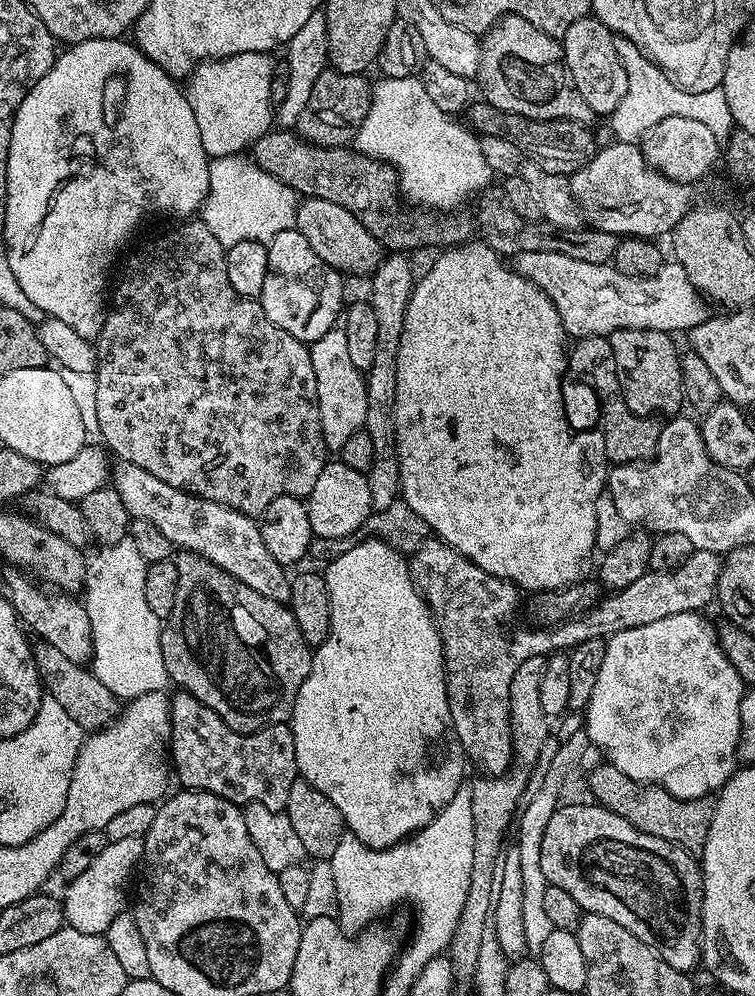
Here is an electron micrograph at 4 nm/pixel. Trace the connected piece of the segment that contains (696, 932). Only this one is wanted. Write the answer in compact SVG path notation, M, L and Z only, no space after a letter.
M561 803L559 808L546 823L545 838L542 839L542 871L549 884L562 886L574 902L584 912L603 914L618 922L618 926L626 926L634 938L646 942L674 970L685 974L691 973L692 967L700 960L700 944L702 933L702 898L704 897L704 874L691 851L680 848L676 844L666 842L662 838L654 838L654 834L642 834L626 818L618 818L601 804Z

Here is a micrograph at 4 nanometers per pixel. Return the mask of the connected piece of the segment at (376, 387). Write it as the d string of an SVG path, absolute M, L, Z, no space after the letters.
M404 254L385 255L382 263L371 273L372 296L370 302L374 306L374 315L378 322L378 346L374 346L374 366L366 370L366 422L363 431L370 434L374 441L374 466L366 474L370 482L370 498L373 509L390 506L400 496L400 458L396 455L396 399L398 398L398 346L402 338L402 326L406 322L406 306L412 296L414 276L412 264Z

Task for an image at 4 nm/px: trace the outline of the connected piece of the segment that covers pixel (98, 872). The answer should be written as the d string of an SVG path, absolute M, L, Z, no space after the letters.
M141 837L122 838L113 840L98 854L97 860L90 865L78 878L67 881L62 903L64 906L64 918L67 927L74 930L82 930L82 934L94 934L103 936L104 931L114 922L114 918L120 912L125 911L130 900L130 888L128 883L133 883L134 873L141 863L144 854L144 842Z

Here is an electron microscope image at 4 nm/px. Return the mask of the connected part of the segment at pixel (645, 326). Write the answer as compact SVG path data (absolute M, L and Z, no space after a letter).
M530 250L515 256L514 271L534 282L534 286L554 302L565 333L572 338L608 336L618 330L684 334L706 322L710 315L709 301L681 264L675 262L665 262L658 274L650 278L630 278L630 274L622 274L611 263L582 262L582 258L570 258L570 254Z

